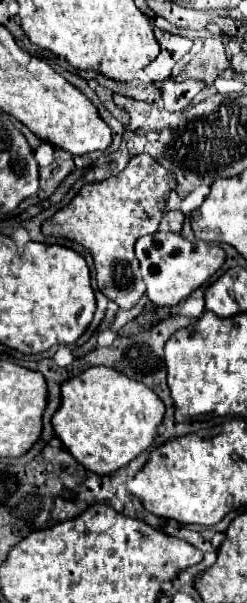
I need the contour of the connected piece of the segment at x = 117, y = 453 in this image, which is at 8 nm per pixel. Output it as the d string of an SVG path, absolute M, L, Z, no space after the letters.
M98 366L62 384L62 404L52 416L52 426L64 448L84 468L104 476L126 466L154 442L162 416L164 404L150 388L114 368Z

